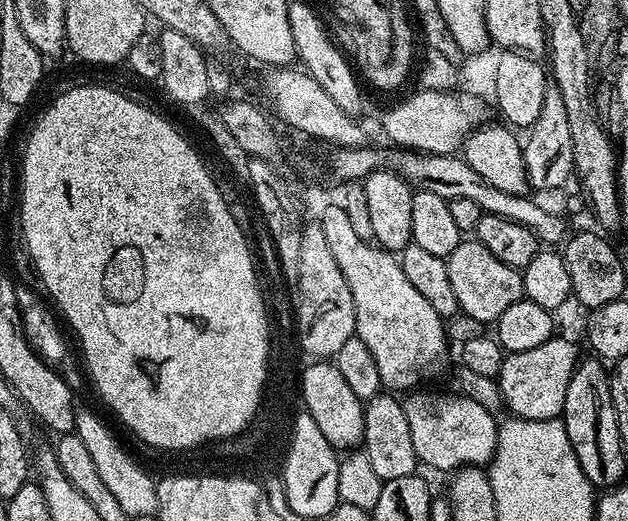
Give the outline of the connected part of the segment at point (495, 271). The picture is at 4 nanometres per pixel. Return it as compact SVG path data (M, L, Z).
M462 240L458 248L448 254L446 272L450 276L450 284L454 284L454 292L460 305L459 313L474 316L474 320L485 324L495 323L502 312L510 308L510 304L519 302L524 297L521 271L498 260L498 256L490 252L490 248L475 240Z

